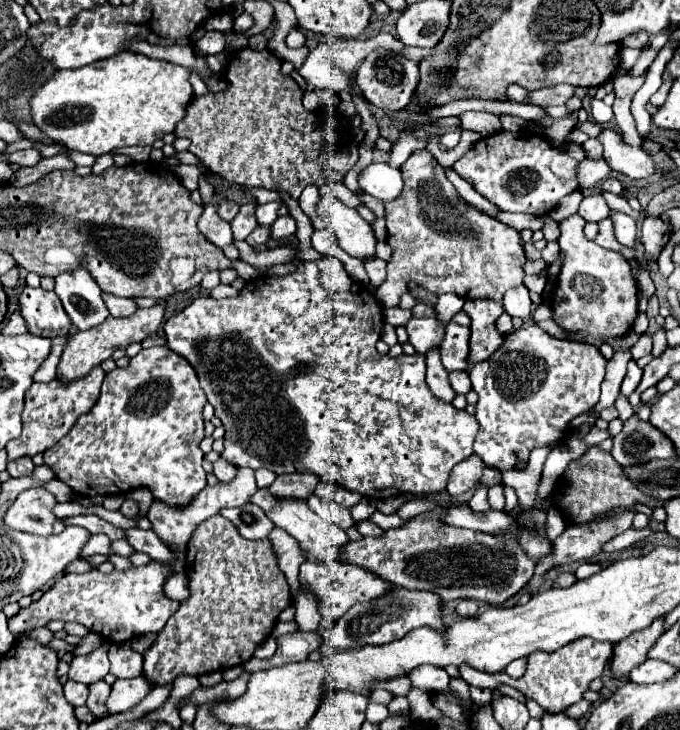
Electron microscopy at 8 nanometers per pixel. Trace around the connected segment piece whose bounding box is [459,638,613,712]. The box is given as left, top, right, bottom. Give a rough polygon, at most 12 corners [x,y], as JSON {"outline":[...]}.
{"outline":[[611,642],[533,652],[519,680],[459,666],[467,684],[509,684],[561,712],[603,674]]}

